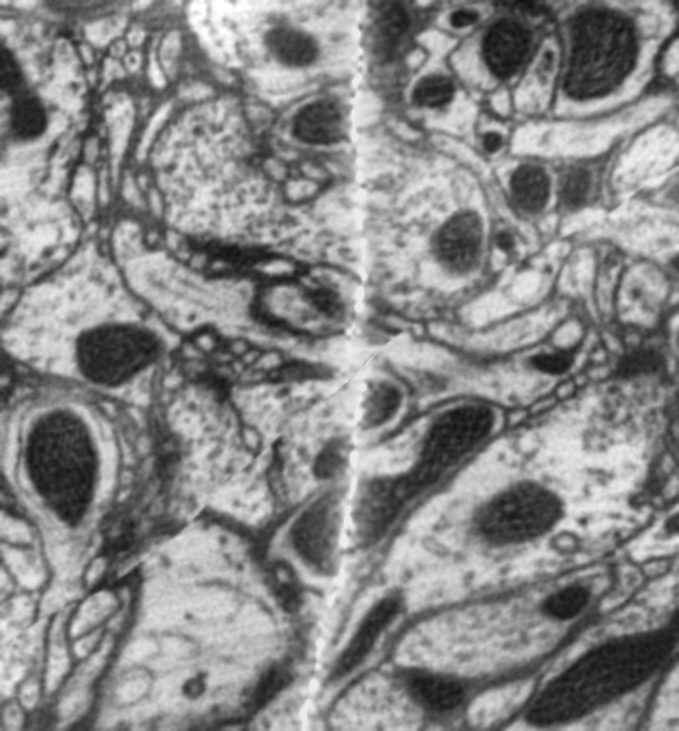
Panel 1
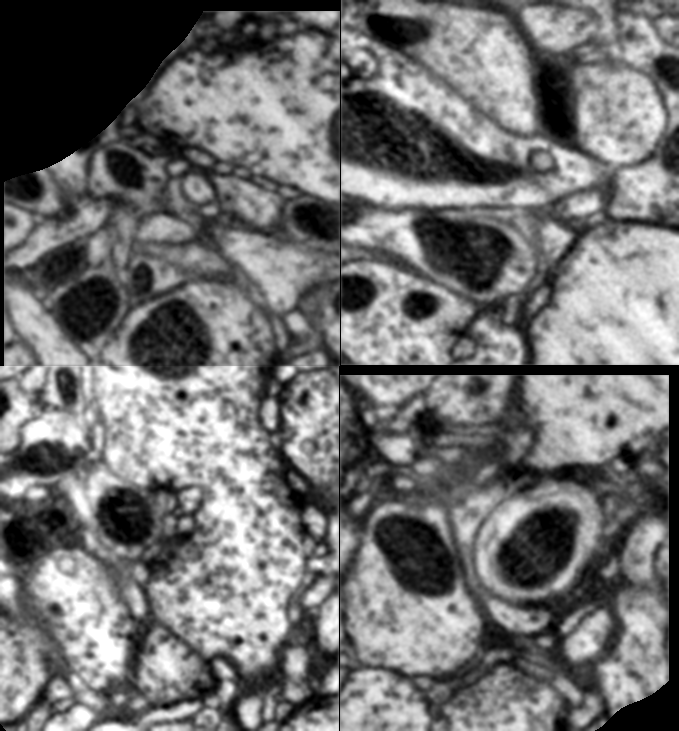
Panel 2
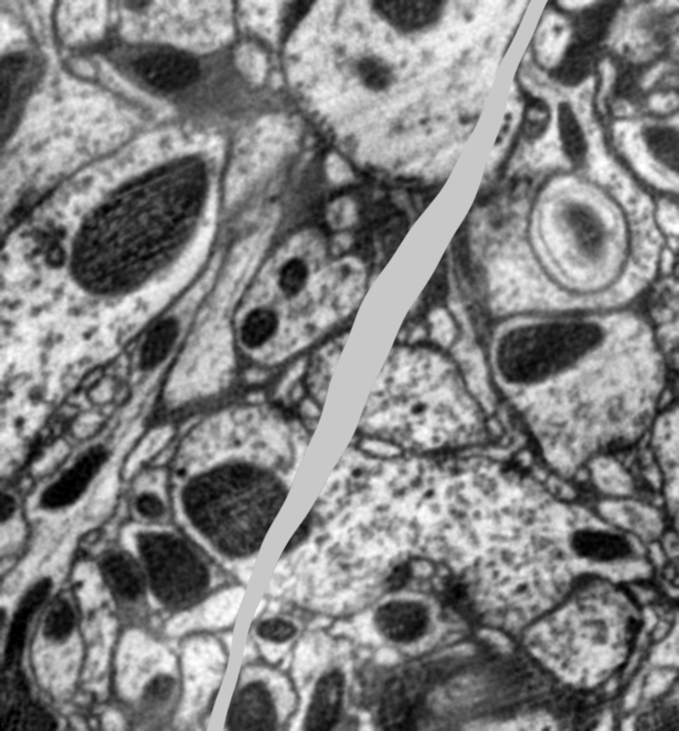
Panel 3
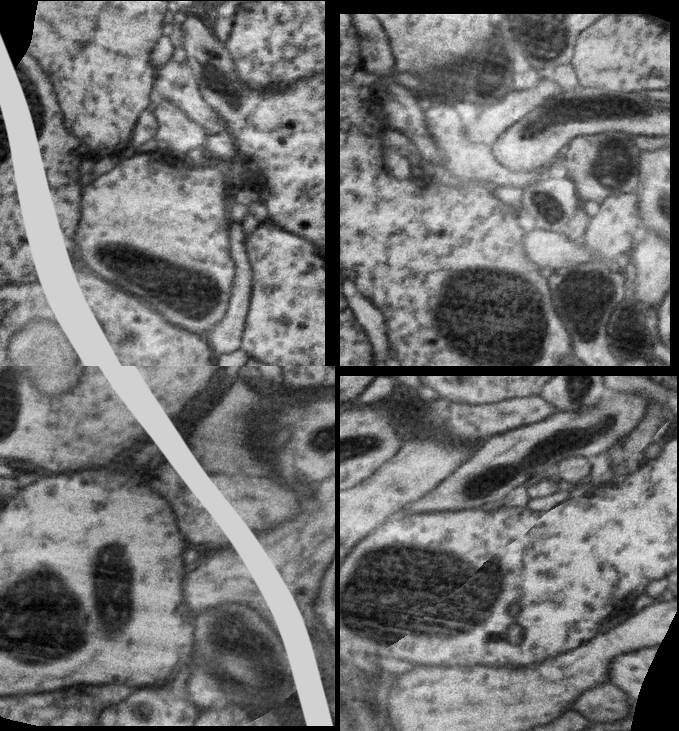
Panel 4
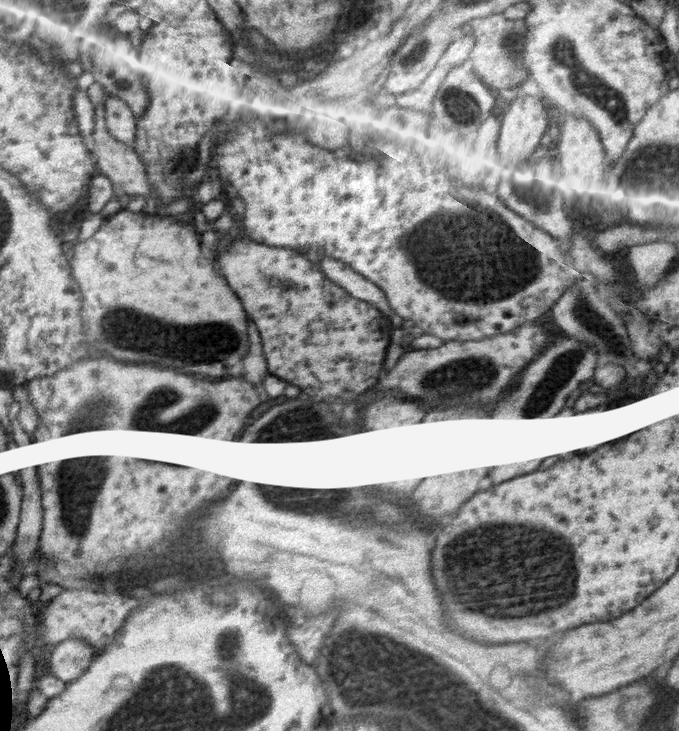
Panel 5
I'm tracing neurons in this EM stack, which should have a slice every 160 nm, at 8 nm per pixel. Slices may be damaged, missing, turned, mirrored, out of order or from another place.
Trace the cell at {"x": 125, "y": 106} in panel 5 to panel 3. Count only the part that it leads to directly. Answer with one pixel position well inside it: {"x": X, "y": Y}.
{"x": 646, "y": 522}

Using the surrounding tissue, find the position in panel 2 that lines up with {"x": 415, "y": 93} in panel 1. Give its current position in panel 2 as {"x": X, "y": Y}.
{"x": 67, "y": 467}

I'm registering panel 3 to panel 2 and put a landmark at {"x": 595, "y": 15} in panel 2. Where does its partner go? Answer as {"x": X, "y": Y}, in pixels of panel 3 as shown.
{"x": 85, "y": 1}

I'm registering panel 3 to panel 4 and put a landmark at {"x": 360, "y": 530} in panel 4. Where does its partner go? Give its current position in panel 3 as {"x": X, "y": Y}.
{"x": 221, "y": 250}

